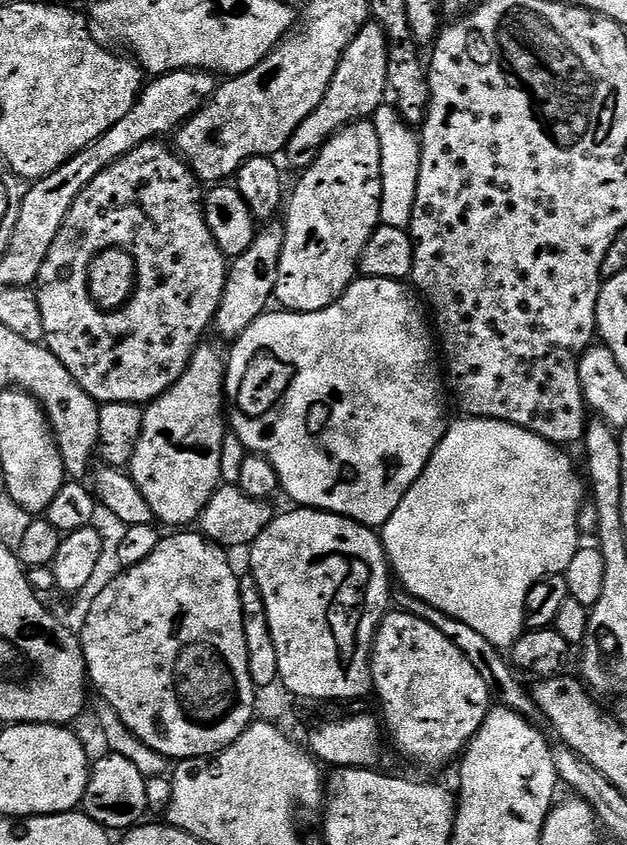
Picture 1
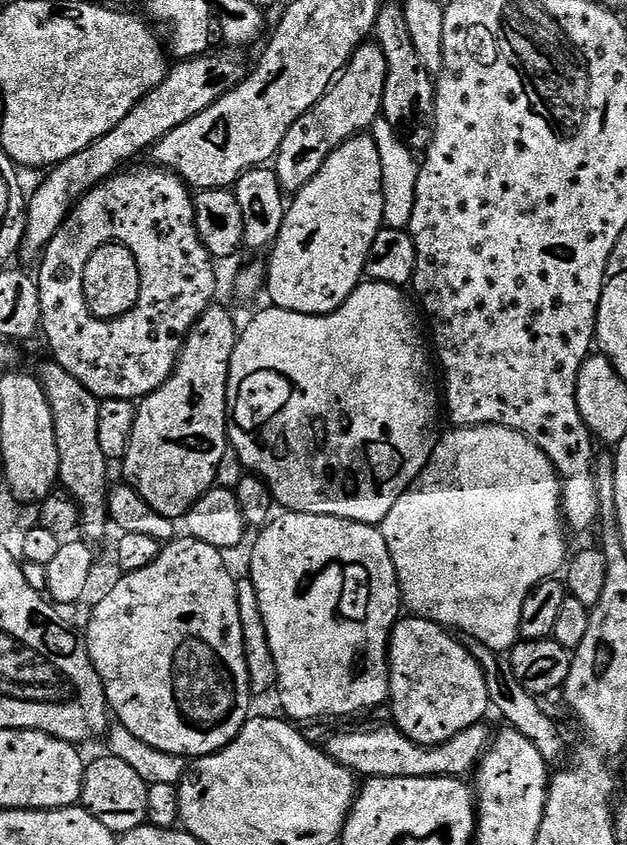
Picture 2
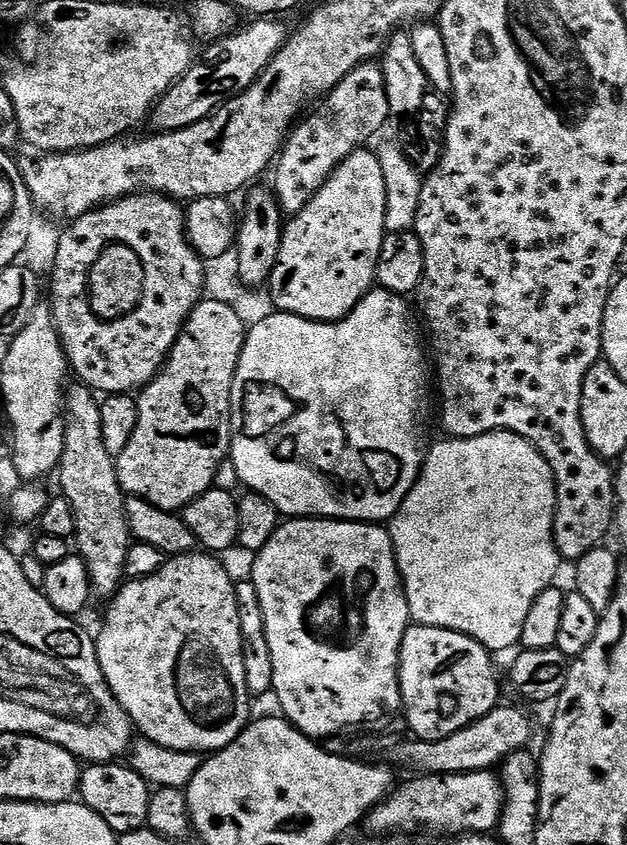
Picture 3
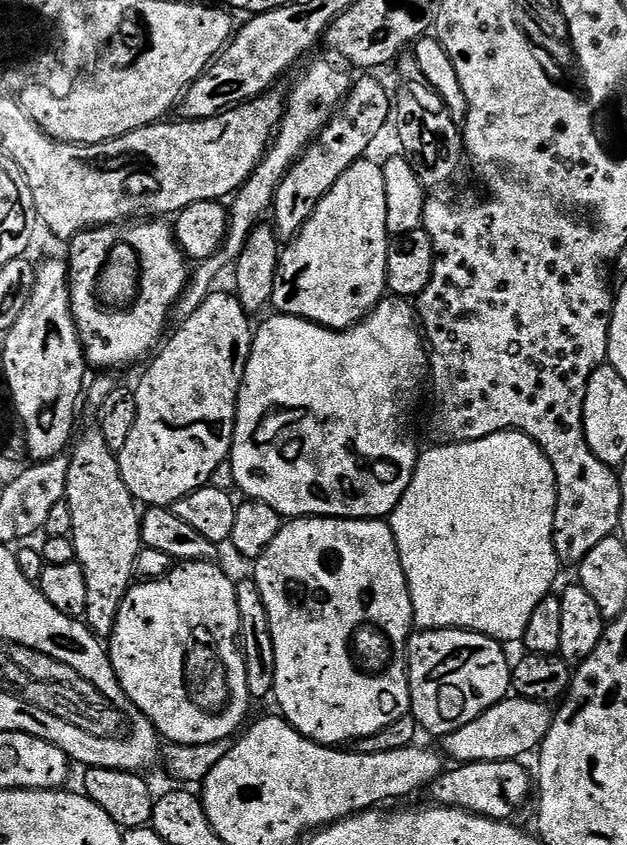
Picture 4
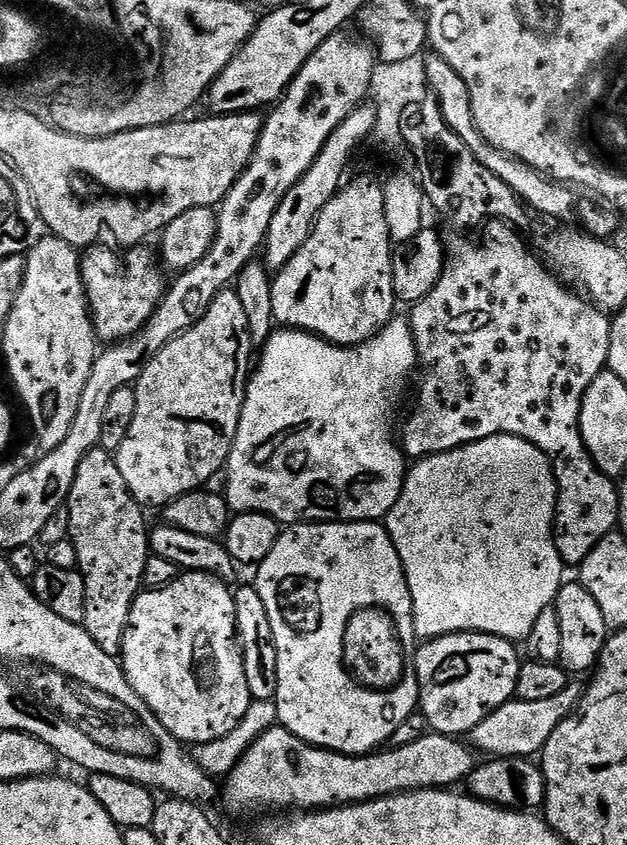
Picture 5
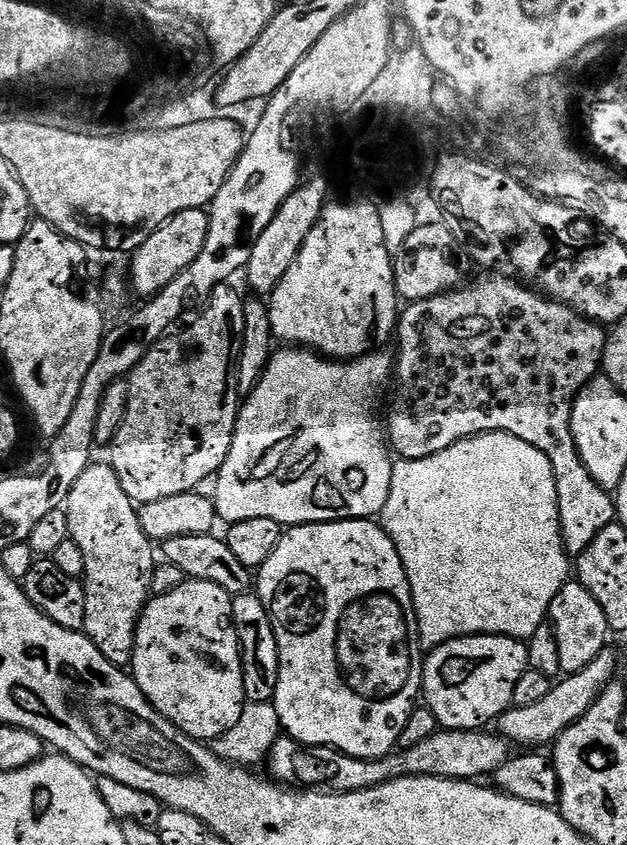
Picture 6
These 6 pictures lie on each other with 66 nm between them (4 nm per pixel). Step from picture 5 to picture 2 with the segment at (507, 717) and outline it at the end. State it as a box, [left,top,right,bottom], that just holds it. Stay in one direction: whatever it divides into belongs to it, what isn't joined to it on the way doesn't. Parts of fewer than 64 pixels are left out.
[326,722,493,778]

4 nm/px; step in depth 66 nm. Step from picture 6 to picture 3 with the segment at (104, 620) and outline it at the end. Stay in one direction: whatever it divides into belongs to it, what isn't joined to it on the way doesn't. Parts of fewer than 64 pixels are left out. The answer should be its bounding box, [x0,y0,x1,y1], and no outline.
[58,382,133,598]

